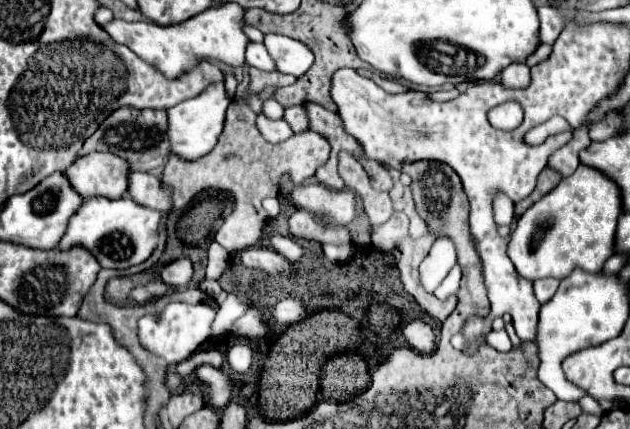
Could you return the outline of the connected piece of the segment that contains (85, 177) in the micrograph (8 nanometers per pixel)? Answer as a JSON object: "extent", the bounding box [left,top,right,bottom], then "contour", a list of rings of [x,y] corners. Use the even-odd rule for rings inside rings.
{"extent":[67,152,129,198],"contour":[[[93,152],[77,158],[67,170],[67,178],[73,188],[83,196],[105,196],[121,198],[127,194],[129,162],[109,152]]]}

